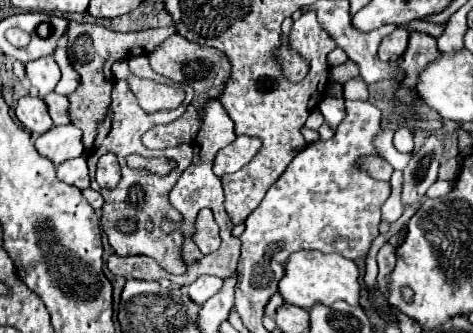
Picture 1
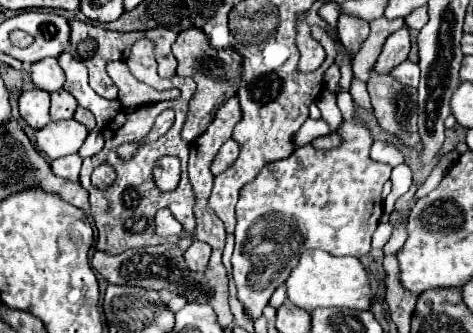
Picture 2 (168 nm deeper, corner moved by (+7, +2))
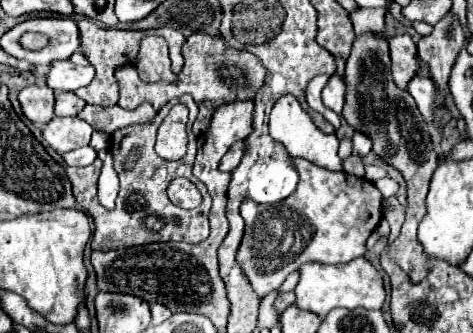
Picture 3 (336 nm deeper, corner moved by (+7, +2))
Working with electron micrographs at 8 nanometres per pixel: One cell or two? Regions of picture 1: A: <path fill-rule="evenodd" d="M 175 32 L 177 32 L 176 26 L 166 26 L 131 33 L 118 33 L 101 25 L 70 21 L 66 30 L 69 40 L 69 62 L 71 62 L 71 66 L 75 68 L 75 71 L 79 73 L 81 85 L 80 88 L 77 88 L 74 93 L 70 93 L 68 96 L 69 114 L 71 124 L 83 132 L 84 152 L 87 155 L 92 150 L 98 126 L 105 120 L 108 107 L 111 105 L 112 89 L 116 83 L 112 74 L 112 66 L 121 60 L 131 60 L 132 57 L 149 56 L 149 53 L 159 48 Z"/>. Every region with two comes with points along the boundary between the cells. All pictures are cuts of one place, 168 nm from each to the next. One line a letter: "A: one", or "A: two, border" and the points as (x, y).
A: one

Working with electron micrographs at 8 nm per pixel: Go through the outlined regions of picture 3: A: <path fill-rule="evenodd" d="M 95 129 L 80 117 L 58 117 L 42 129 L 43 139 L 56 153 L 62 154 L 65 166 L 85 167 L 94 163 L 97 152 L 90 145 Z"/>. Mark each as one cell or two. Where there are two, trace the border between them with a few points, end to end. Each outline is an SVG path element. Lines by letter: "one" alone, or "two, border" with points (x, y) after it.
A: two, border (89, 144), (67, 150), (62, 154)

